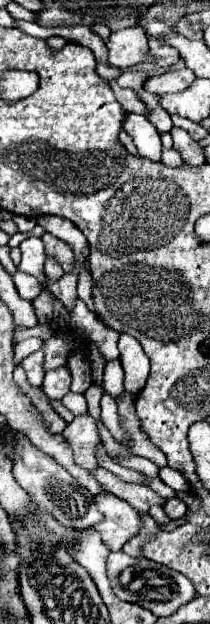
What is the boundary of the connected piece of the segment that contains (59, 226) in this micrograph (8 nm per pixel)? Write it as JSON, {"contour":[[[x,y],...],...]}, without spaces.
{"contour":[[[37,217],[37,223],[41,227],[45,227],[47,233],[63,239],[65,243],[69,243],[75,251],[77,251],[77,261],[79,263],[85,263],[85,255],[83,255],[83,249],[87,245],[87,239],[83,237],[83,233],[77,231],[77,227],[69,221],[69,219],[63,219],[63,217]]]}

